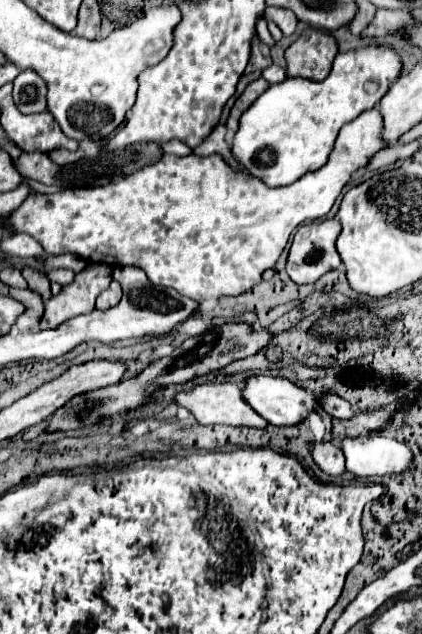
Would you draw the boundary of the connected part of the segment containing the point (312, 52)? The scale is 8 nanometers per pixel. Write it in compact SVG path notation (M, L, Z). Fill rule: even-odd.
M304 29L300 37L286 49L286 73L288 77L324 81L332 69L336 53L338 43L330 33Z

